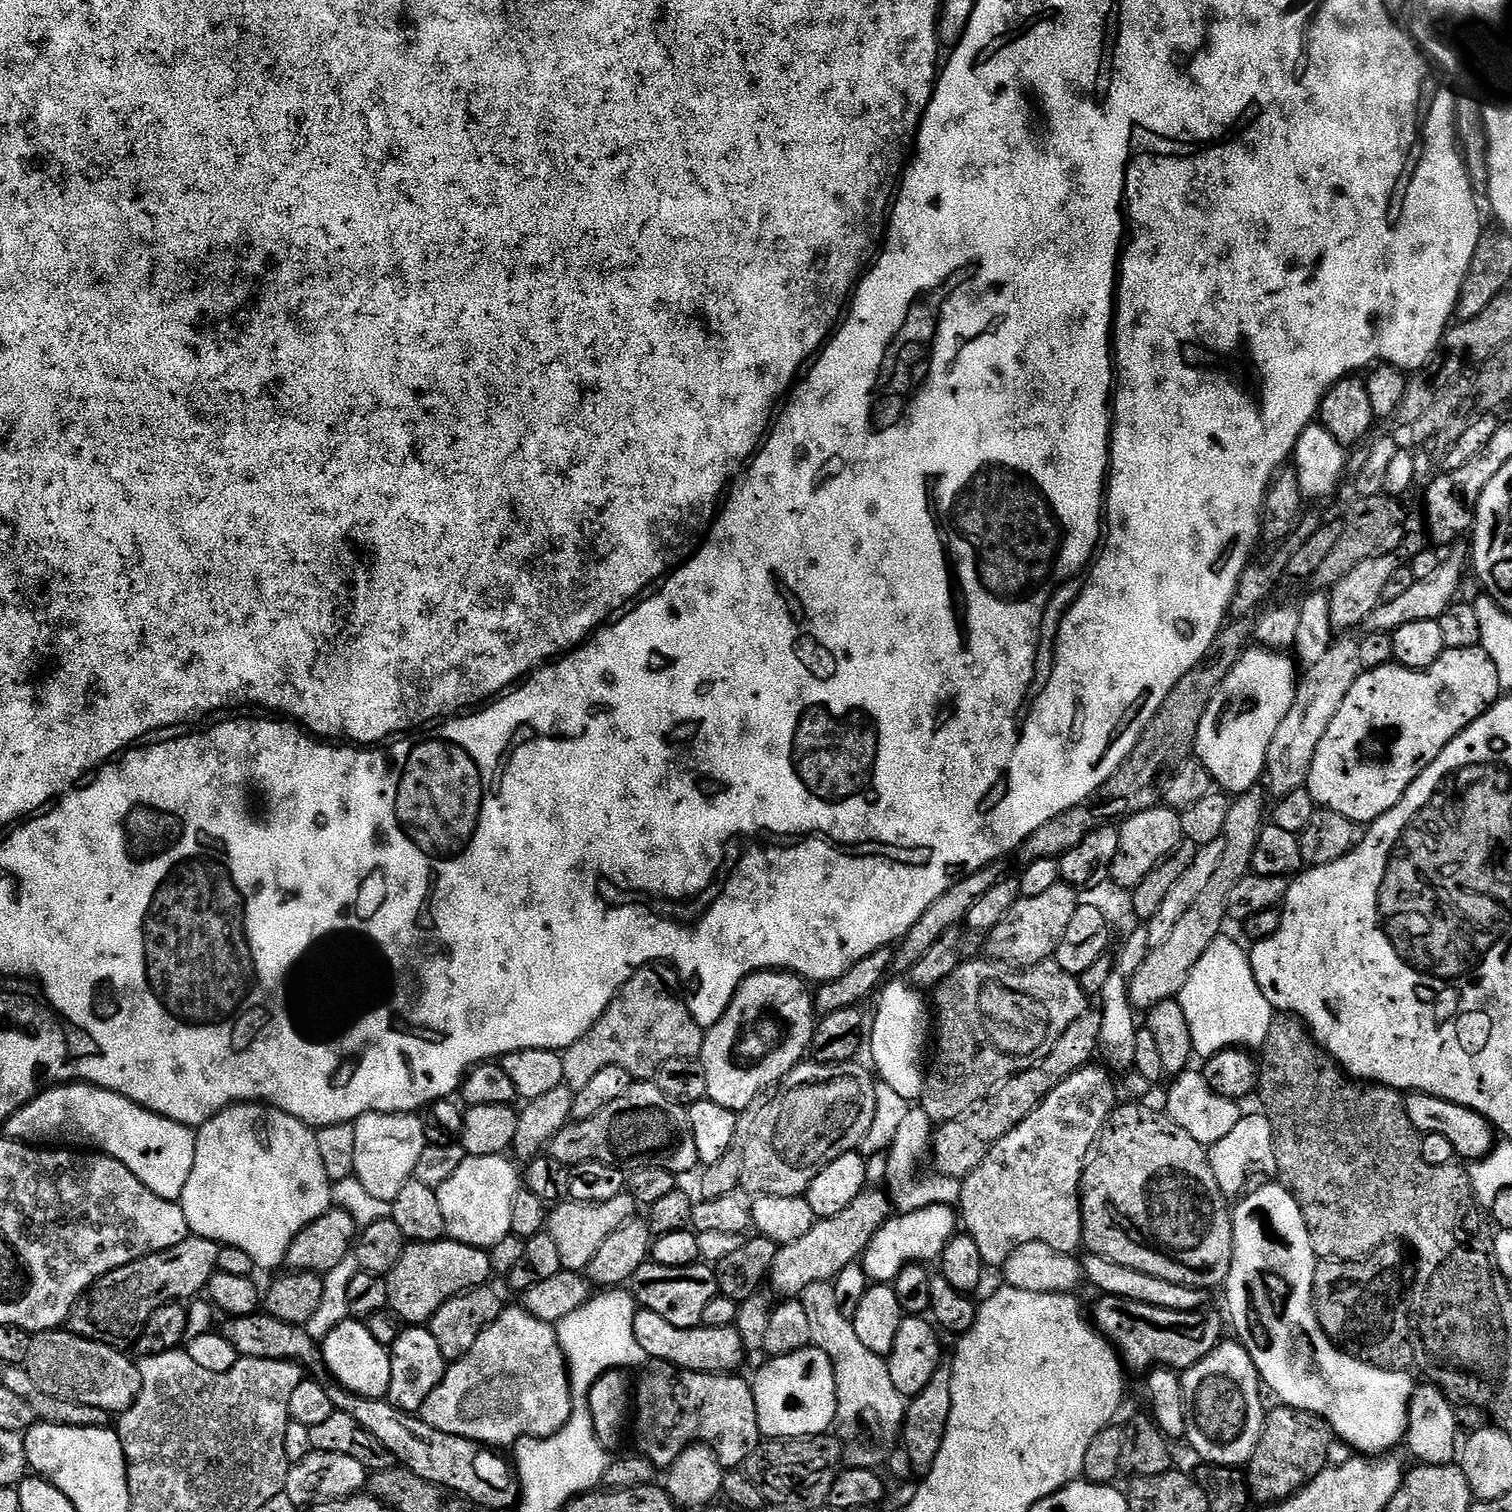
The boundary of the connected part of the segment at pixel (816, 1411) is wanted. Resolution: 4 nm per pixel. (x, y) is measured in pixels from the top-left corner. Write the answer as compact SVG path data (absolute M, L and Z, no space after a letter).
M809 1346L794 1354L774 1356L765 1361L756 1372L756 1380L751 1381L761 1437L773 1440L799 1440L801 1436L825 1435L836 1422L836 1379L834 1366L827 1354Z

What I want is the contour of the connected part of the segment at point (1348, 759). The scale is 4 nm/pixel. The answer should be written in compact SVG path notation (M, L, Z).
M1482 647L1468 649L1445 648L1430 667L1423 670L1402 668L1393 662L1381 668L1361 671L1360 677L1350 686L1334 722L1326 729L1318 750L1314 750L1314 762L1310 766L1307 790L1321 808L1329 808L1338 814L1346 814L1354 822L1368 826L1382 814L1386 814L1406 794L1406 790L1442 754L1442 750L1454 737L1465 732L1473 722L1501 699L1498 682L1498 666Z

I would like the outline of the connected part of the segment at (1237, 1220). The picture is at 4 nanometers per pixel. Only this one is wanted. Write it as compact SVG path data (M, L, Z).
M1278 1182L1266 1184L1254 1192L1249 1191L1233 1209L1232 1229L1234 1230L1235 1254L1231 1259L1230 1274L1227 1276L1227 1282L1222 1285L1222 1293L1228 1299L1227 1319L1230 1321L1230 1328L1236 1331L1235 1339L1244 1345L1244 1349L1250 1354L1254 1366L1260 1372L1261 1381L1277 1396L1281 1405L1313 1412L1315 1416L1320 1416L1331 1426L1333 1433L1340 1436L1349 1444L1350 1447L1356 1448L1360 1454L1388 1454L1393 1451L1392 1448L1396 1443L1405 1439L1408 1430L1408 1407L1412 1391L1418 1387L1417 1381L1412 1381L1411 1371L1396 1371L1394 1369L1380 1369L1378 1366L1367 1364L1358 1358L1351 1356L1350 1353L1344 1352L1343 1349L1336 1347L1332 1339L1322 1330L1322 1326L1316 1317L1316 1308L1312 1305L1312 1291L1314 1290L1314 1270L1317 1266L1314 1248L1310 1243L1309 1227L1306 1226L1305 1216L1302 1214L1301 1207L1298 1206L1297 1200L1291 1191Z

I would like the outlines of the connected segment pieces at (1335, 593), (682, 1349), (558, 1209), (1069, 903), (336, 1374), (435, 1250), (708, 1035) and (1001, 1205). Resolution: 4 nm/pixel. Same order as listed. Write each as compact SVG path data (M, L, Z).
M1409 531L1402 546L1394 553L1379 553L1370 558L1366 558L1366 562L1358 562L1358 566L1354 566L1354 570L1350 570L1350 574L1346 574L1346 578L1342 578L1342 582L1338 582L1330 589L1330 616L1333 629L1340 634L1348 634L1351 628L1363 625L1369 618L1370 614L1374 614L1376 607L1382 603L1380 595L1386 590L1386 585L1390 583L1390 578L1394 575L1394 570L1406 568L1411 565L1412 559L1426 546L1426 536L1423 531Z
M640 1308L634 1318L634 1338L642 1346L648 1360L661 1360L684 1368L687 1372L715 1372L732 1374L744 1360L744 1340L740 1337L739 1327L714 1326L713 1328L683 1328L673 1326L658 1314Z
M624 1191L618 1194L618 1198L610 1198L610 1202L598 1202L597 1204L583 1204L574 1199L569 1199L563 1204L555 1205L549 1211L546 1231L558 1249L558 1255L562 1258L562 1269L566 1272L583 1273L588 1264L602 1250L602 1242L614 1234L620 1226L626 1226L626 1222L637 1219L638 1205L631 1192Z
M1061 882L1045 893L1021 897L1006 918L987 935L985 955L997 963L1005 963L1018 970L1047 963L1055 955L1059 942L1074 918L1074 910L1080 905L1078 896L1077 889Z
M347 1319L342 1321L322 1341L322 1364L327 1375L340 1388L350 1390L359 1396L379 1400L387 1397L390 1386L390 1352L370 1335L367 1323Z
M443 1239L425 1244L405 1243L398 1266L389 1272L388 1308L408 1326L424 1326L438 1314L444 1303L450 1302L471 1288L482 1288L493 1279L488 1252L482 1248L466 1246L457 1240Z
M765 970L763 972L754 972L747 976L746 979L738 986L738 990L734 994L734 998L730 1002L730 1006L726 1010L726 1014L722 1014L722 1018L718 1018L718 1022L714 1022L712 1028L707 1029L704 1034L704 1045L699 1054L699 1060L706 1066L706 1086L708 1087L708 1099L712 1100L718 1106L726 1106L737 1114L743 1112L744 1108L750 1106L750 1102L754 1101L764 1091L771 1089L773 1086L779 1085L784 1077L789 1076L794 1071L797 1064L801 1063L809 1055L812 1047L812 1039L816 1033L818 1023L818 1013L816 1011L816 1002L814 992L811 987L795 972L786 972L783 970Z
M1096 1067L1079 1068L1074 1074L1066 1077L1061 1084L1054 1086L1054 1090L1050 1090L1050 1094L1045 1100L1033 1112L1026 1114L1026 1118L1022 1118L1022 1122L1018 1122L1018 1126L1014 1126L1014 1130L1010 1130L1010 1134L1006 1134L1006 1138L1002 1138L997 1142L990 1150L990 1154L986 1154L986 1158L982 1158L982 1162L978 1167L969 1176L964 1177L958 1205L958 1216L962 1221L963 1231L973 1238L974 1243L978 1245L979 1253L989 1269L1003 1269L1004 1263L1010 1258L1010 1254L1014 1254L1014 1250L1018 1250L1018 1246L1026 1246L1026 1242L1042 1242L1050 1245L1051 1248L1056 1248L1060 1252L1069 1254L1076 1254L1081 1251L1084 1243L1084 1218L1080 1209L1080 1183L1084 1178L1084 1166L1088 1163L1089 1155L1096 1139L1100 1137L1100 1132L1104 1129L1105 1122L1112 1117L1112 1112L1118 1106L1118 1099L1116 1100L1117 1082L1115 1084L1111 1080L1113 1077L1103 1067Z

